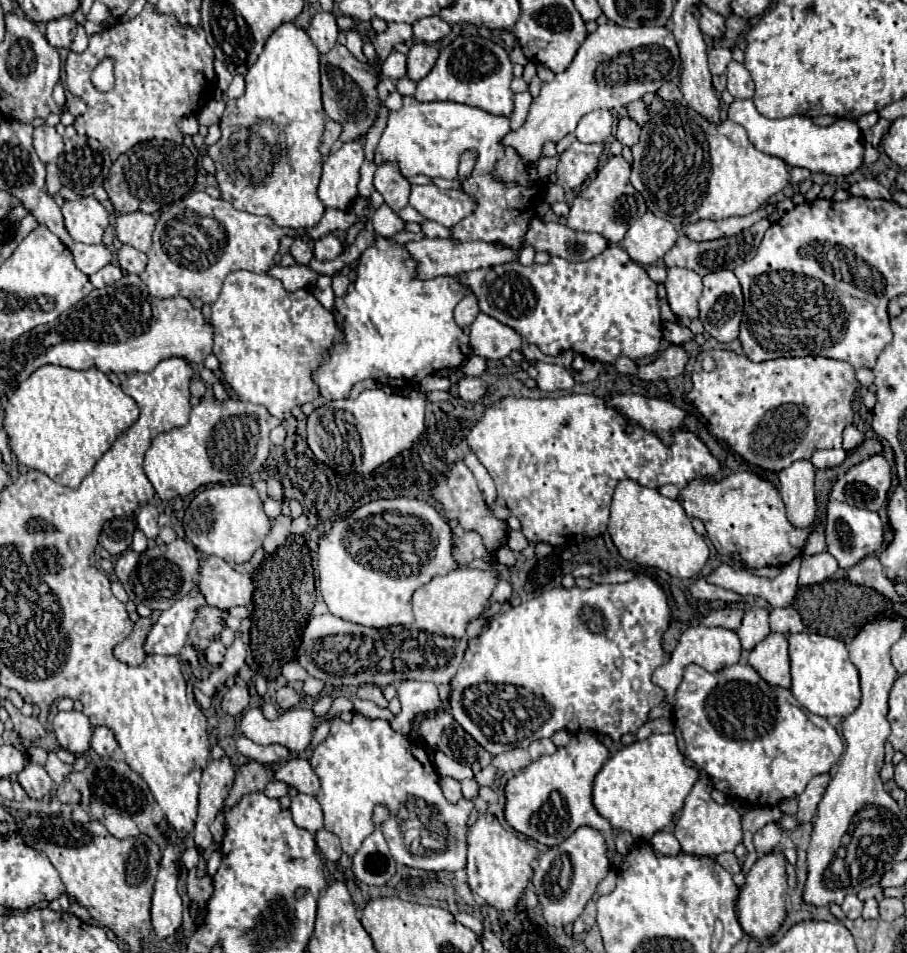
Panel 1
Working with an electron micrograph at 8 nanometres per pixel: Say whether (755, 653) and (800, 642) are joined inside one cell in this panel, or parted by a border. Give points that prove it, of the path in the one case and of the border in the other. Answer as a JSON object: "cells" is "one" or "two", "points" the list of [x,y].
{"cells":"two","points":[[788,636],[789,655],[791,664],[790,672],[792,677],[792,685],[790,689]]}

